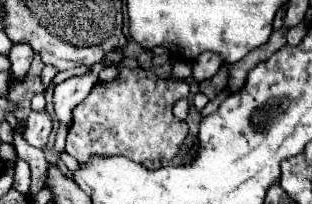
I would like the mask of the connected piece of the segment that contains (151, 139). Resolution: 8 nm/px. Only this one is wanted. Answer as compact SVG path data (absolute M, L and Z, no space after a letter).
M118 66L118 76L110 82L96 82L88 94L88 98L74 108L74 120L66 138L66 152L72 154L80 164L94 154L102 156L126 156L134 162L144 160L172 160L178 154L180 144L188 134L188 124L178 120L172 114L172 106L176 100L188 96L188 84L184 80L174 78L158 78L154 72L144 68L126 68Z

